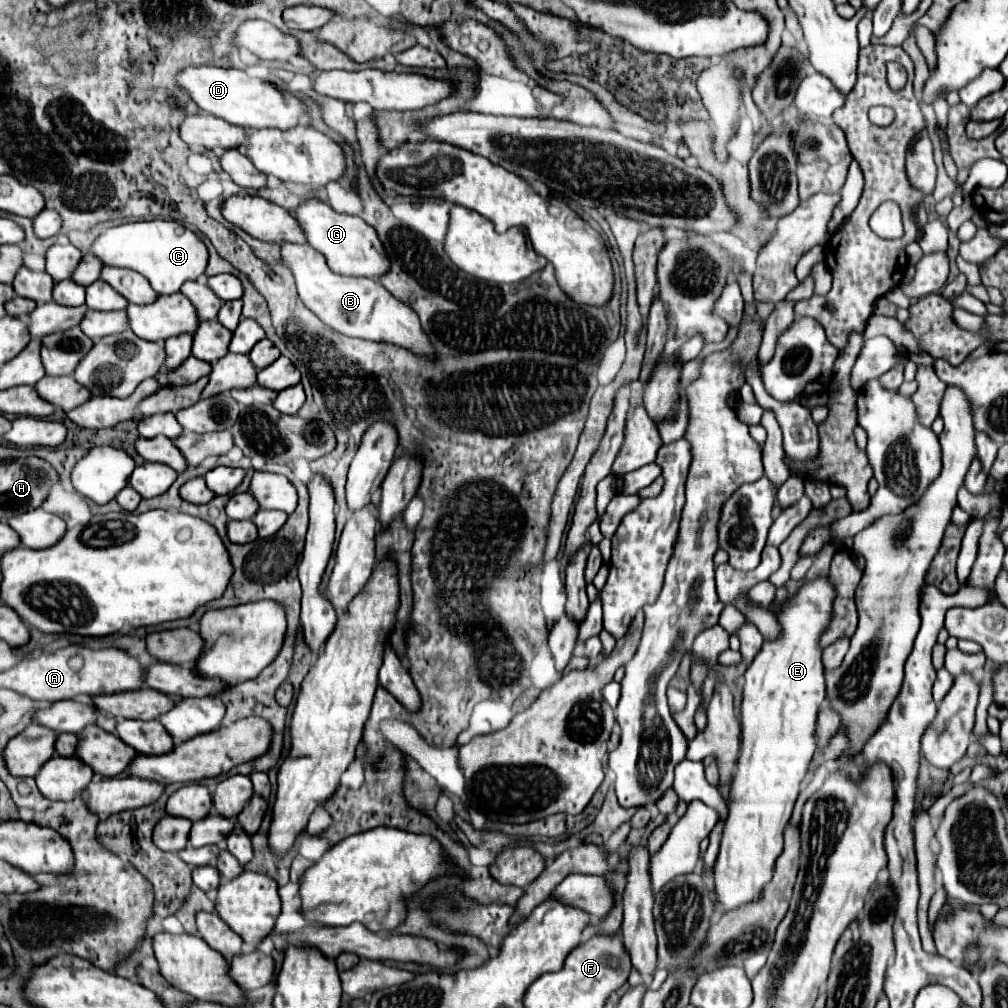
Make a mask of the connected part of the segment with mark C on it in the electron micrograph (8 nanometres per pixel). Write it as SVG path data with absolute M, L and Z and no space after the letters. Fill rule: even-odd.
M139 221L105 229L89 253L97 255L103 265L133 269L141 273L159 295L171 295L181 289L185 281L195 281L207 267L205 243L177 221Z

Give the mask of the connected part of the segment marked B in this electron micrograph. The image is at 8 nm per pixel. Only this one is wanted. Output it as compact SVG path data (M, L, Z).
M281 243L281 261L293 273L297 293L307 309L311 309L325 325L347 335L369 341L387 341L399 347L407 347L413 353L429 355L433 347L419 325L419 317L411 307L389 295L377 279L369 277L345 277L333 273L325 265L325 257L307 243Z

